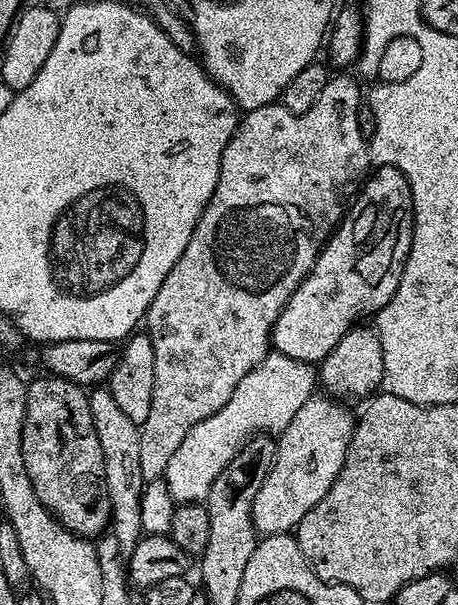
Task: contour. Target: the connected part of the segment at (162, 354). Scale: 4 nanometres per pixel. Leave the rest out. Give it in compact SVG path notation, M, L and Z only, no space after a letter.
M338 73L330 78L328 85L320 97L316 97L316 105L308 109L308 113L292 113L288 108L282 106L281 102L268 101L263 107L251 107L238 120L238 127L232 133L228 145L222 154L220 161L220 177L216 181L216 189L208 201L208 205L202 211L200 221L196 229L192 229L192 237L180 253L180 261L172 265L168 277L164 277L164 285L160 285L160 293L152 301L152 305L146 311L144 320L145 334L150 336L150 344L156 357L156 385L152 385L152 409L148 409L148 417L140 424L140 473L143 480L158 481L163 478L168 469L168 461L180 449L184 437L200 421L212 417L232 397L236 385L247 373L252 373L260 361L264 361L272 350L272 336L274 334L274 322L280 317L284 305L292 297L292 293L302 284L304 277L318 259L318 254L326 246L335 227L342 221L343 215L347 214L352 200L357 196L368 172L371 170L370 148L367 136L362 135L358 112L364 107L364 91L358 88L358 83L350 73Z

